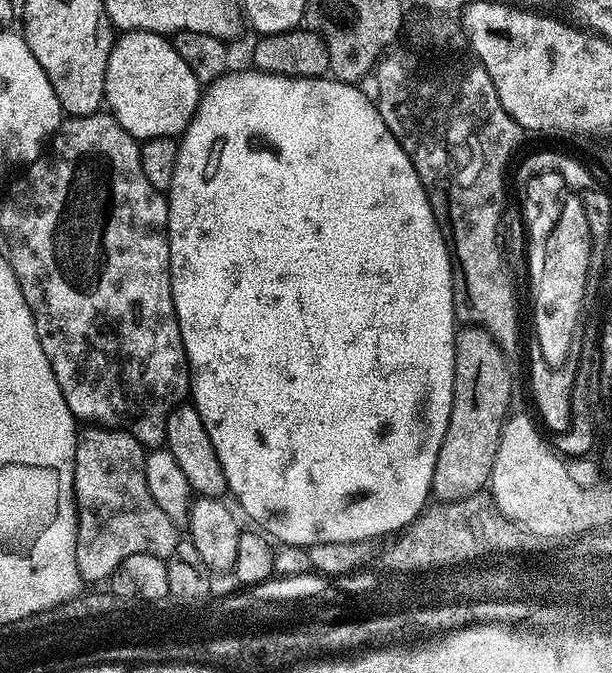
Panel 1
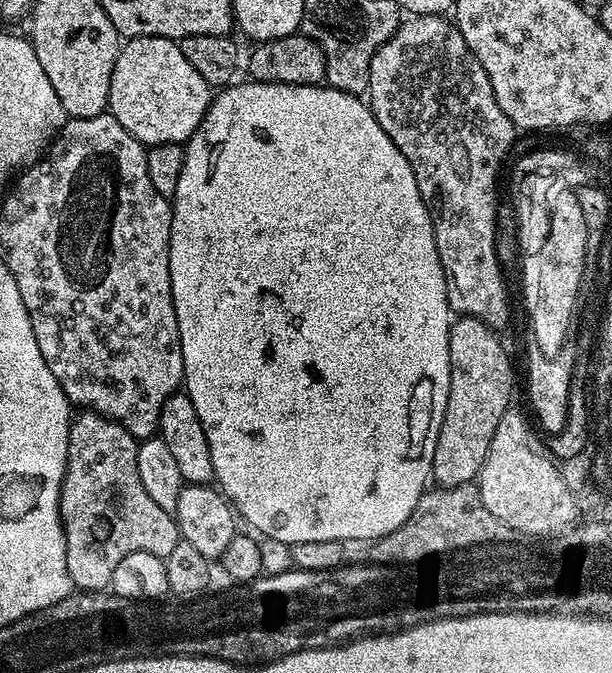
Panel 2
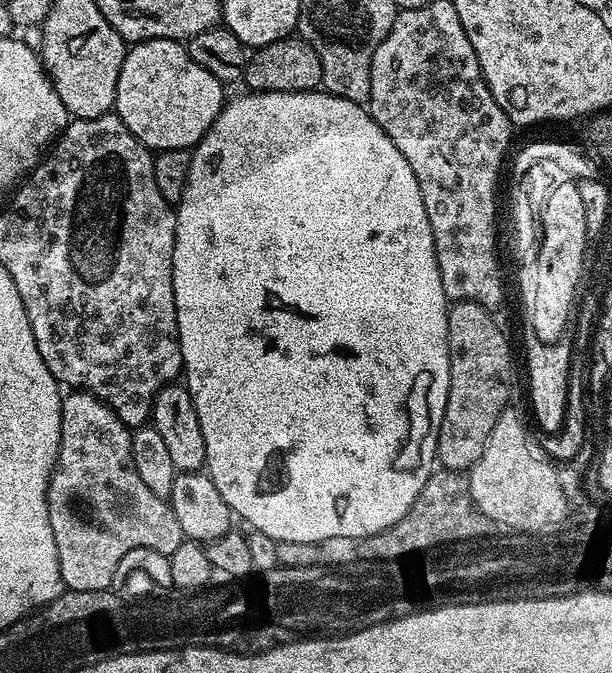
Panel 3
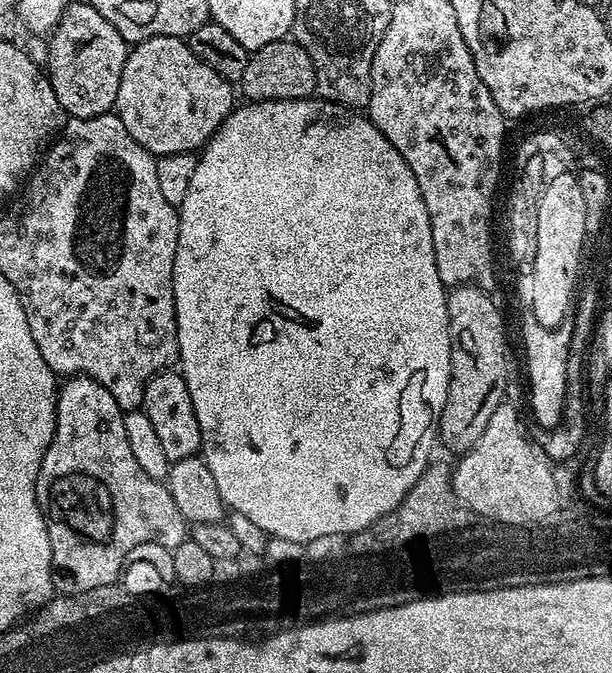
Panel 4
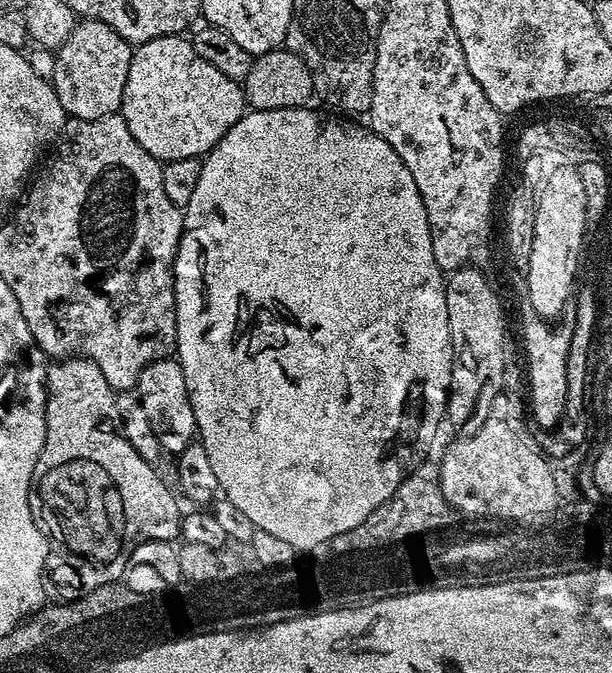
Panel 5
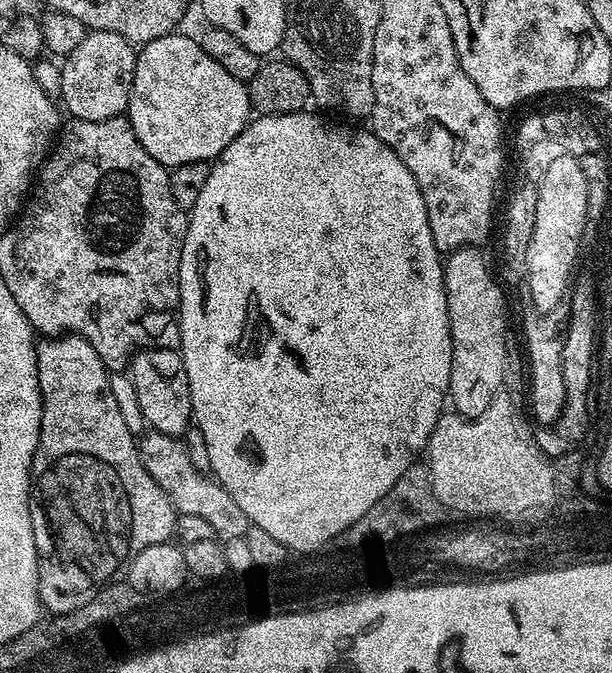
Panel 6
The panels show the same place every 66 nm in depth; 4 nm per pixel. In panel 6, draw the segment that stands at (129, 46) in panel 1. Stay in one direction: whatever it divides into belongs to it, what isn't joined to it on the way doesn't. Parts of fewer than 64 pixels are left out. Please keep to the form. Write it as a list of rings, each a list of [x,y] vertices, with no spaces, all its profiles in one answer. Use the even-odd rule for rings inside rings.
[[[173,34],[154,38],[143,45],[136,53],[134,66],[134,82],[130,86],[128,111],[126,118],[146,154],[171,170],[186,162],[198,162],[216,159],[242,134],[242,130],[250,123],[253,115],[252,103],[248,97],[248,85],[245,81],[234,78],[223,66],[218,66],[206,50],[202,50],[199,39]]]

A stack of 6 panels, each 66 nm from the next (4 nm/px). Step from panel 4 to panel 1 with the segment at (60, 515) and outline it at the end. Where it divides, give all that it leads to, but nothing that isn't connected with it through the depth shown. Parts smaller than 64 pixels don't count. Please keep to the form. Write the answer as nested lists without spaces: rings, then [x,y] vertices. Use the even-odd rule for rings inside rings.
[[[88,426],[79,433],[74,458],[74,494],[76,495],[76,561],[79,576],[84,582],[107,581],[116,567],[130,554],[154,554],[154,558],[167,561],[174,554],[178,539],[178,526],[154,502],[147,489],[144,461],[146,449],[129,432],[118,428]]]

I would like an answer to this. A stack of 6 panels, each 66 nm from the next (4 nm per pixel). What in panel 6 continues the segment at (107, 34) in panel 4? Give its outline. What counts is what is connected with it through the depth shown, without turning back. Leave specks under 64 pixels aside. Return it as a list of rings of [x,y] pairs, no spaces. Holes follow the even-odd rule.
[[[85,31],[82,42],[78,42],[78,46],[74,46],[72,53],[63,57],[61,63],[64,64],[60,68],[60,96],[64,99],[63,111],[71,119],[86,122],[102,122],[115,116],[124,116],[128,111],[130,86],[134,82],[136,53],[137,49],[129,40],[122,38],[122,34]]]

